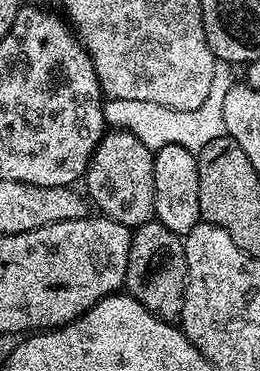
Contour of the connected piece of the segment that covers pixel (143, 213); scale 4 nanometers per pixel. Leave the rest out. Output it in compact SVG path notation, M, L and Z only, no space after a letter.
M126 130L107 131L91 156L84 177L87 197L101 215L118 224L135 228L155 219L155 180L153 151Z

